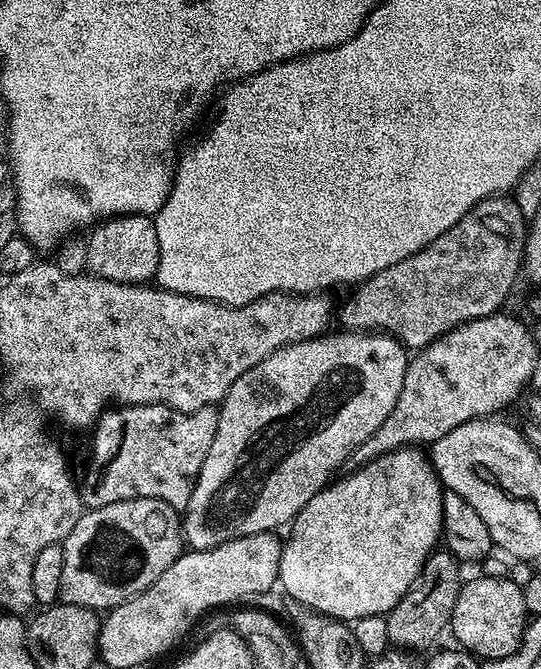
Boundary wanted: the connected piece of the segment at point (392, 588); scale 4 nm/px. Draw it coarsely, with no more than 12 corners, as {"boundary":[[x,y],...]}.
{"boundary":[[409,446],[296,516],[279,587],[383,616],[437,551],[444,493]]}

